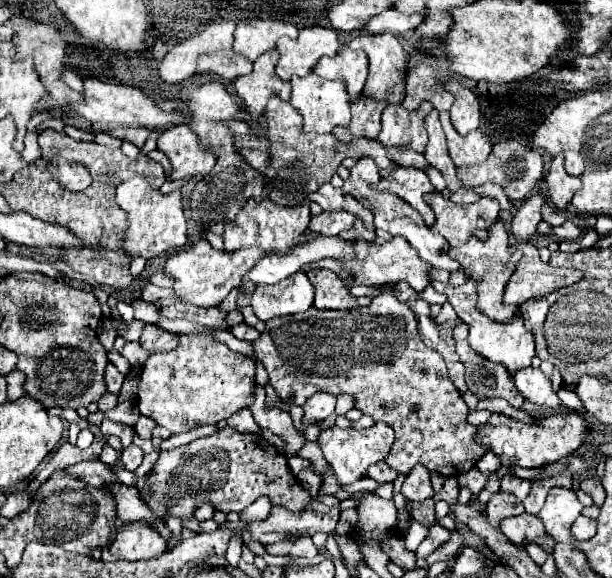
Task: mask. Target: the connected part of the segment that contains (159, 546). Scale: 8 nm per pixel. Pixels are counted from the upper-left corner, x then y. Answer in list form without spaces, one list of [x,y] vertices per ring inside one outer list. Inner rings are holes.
[[[124,521],[116,531],[110,553],[126,561],[154,559],[166,551],[164,537],[144,521]]]

